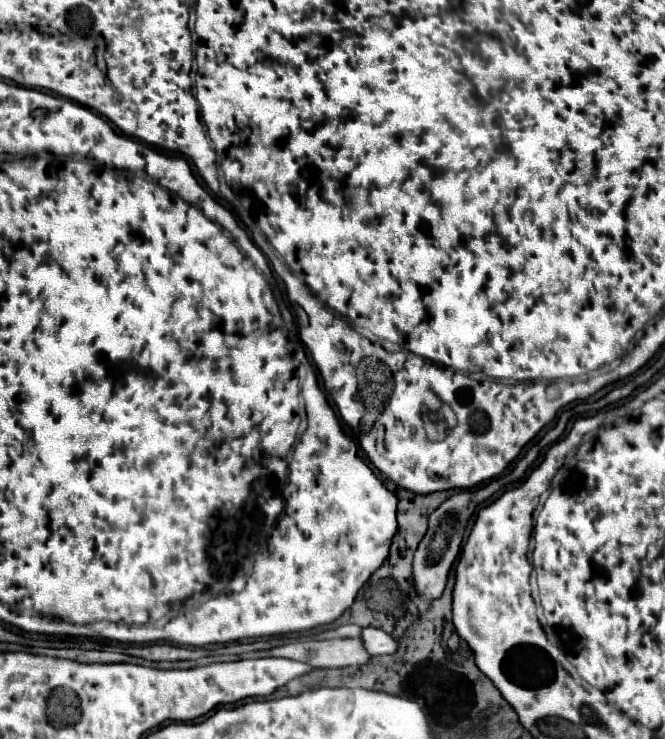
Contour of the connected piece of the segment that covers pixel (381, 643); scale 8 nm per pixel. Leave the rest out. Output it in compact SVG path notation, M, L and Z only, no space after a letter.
M367 627L363 629L363 643L365 643L365 649L371 653L371 655L393 655L397 651L397 641L385 633L383 629L375 629L375 627Z

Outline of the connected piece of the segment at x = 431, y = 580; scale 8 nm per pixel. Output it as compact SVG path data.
M499 479L491 481L485 487L479 489L463 489L463 491L455 491L451 497L447 497L429 517L429 529L425 533L425 537L421 539L417 551L415 551L415 559L413 559L413 577L415 577L415 587L419 593L423 593L429 601L437 599L447 583L447 575L449 569L459 553L461 541L463 541L463 531L465 525L469 521L469 517L475 513L477 505L481 505L483 501L487 501L495 491L501 489Z

